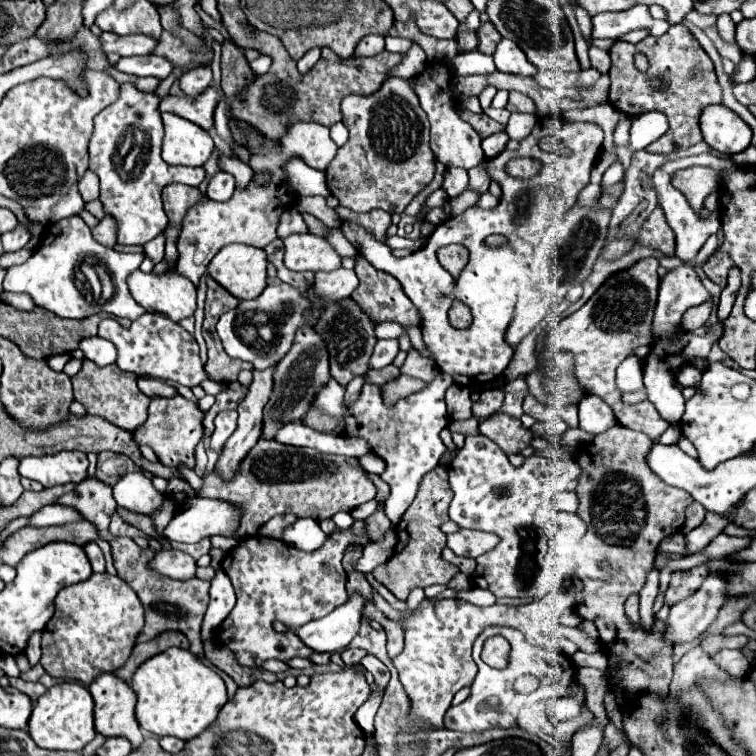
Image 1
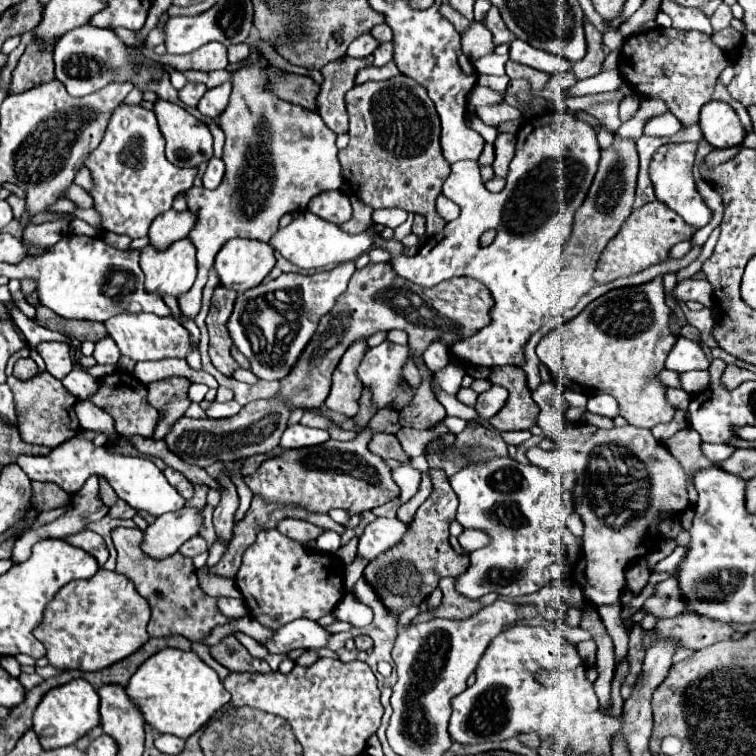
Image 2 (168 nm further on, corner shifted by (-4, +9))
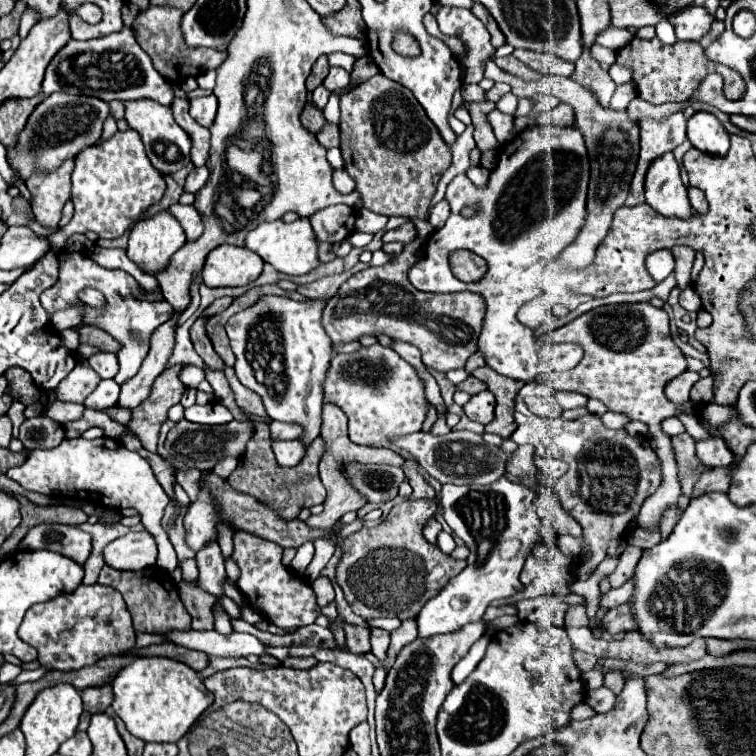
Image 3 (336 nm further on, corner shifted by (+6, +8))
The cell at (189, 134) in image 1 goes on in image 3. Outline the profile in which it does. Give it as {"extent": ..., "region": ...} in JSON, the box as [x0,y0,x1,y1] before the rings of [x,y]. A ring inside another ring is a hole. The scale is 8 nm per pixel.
{"extent":[124,100,192,174],"region":[[[132,100],[132,102],[124,102],[126,108],[126,122],[132,130],[136,130],[144,142],[146,154],[152,162],[152,166],[160,172],[160,174],[172,174],[178,172],[180,168],[184,168],[190,162],[190,148],[192,148],[192,140],[186,136],[186,132],[176,124],[172,110],[168,106],[156,104],[154,100]]]}

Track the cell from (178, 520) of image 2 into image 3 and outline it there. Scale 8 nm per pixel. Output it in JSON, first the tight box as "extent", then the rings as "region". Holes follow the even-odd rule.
{"extent":[102,532,158,570],"region":[[[130,532],[102,550],[104,564],[116,570],[144,570],[156,564],[158,548],[148,532]]]}

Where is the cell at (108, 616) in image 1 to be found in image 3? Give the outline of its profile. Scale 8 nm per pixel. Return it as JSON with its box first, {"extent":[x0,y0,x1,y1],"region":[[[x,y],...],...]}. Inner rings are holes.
{"extent":[18,584,136,670],"region":[[[80,584],[70,594],[60,594],[44,604],[34,604],[18,630],[20,638],[38,650],[38,662],[48,670],[80,670],[104,656],[130,650],[136,642],[132,618],[120,592],[110,586]]]}

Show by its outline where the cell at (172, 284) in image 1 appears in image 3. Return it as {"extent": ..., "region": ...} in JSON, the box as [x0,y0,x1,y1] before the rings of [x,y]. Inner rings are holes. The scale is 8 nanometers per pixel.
{"extent":[128,210,186,274],"region":[[[160,210],[150,218],[140,218],[132,226],[128,258],[146,274],[156,274],[184,244],[186,236],[180,222],[168,210]]]}

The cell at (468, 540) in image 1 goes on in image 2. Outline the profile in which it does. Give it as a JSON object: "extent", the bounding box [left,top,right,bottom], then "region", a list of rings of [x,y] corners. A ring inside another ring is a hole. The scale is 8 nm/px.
{"extent":[458,529,490,551],"region":[[[464,529],[462,535],[458,537],[460,545],[464,551],[476,551],[480,547],[486,547],[490,543],[490,535],[486,535],[486,531],[476,531],[476,529]]]}

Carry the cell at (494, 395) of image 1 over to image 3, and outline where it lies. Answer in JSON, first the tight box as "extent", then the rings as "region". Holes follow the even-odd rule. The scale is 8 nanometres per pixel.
{"extent":[464,390,494,424],"region":[[[484,390],[480,394],[474,394],[470,402],[464,406],[464,414],[480,424],[488,424],[494,418],[494,396],[492,392]]]}

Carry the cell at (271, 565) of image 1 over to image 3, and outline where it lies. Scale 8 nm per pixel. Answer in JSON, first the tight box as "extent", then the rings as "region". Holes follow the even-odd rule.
{"extent":[234,532,320,630],"region":[[[250,532],[234,534],[234,562],[240,566],[238,588],[250,600],[248,604],[264,612],[272,624],[284,630],[296,630],[312,624],[320,616],[316,594],[304,578],[294,578],[286,566],[282,566],[282,548],[270,540],[258,538]]]}

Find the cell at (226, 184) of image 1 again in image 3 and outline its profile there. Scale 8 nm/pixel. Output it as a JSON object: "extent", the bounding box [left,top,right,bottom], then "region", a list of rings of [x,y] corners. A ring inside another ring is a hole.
{"extent":[184,166,208,194],"region":[[[200,166],[200,168],[194,168],[188,176],[186,176],[186,184],[184,184],[184,192],[192,192],[196,194],[208,180],[208,168],[206,166]]]}

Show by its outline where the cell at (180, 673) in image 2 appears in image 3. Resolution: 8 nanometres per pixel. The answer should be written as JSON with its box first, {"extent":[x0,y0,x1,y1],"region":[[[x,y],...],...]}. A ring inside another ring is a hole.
{"extent":[112,658,214,742],"region":[[[138,658],[132,664],[124,666],[116,678],[112,680],[114,688],[114,700],[112,708],[122,718],[126,730],[144,740],[144,742],[178,742],[190,726],[198,720],[198,716],[214,702],[214,696],[206,690],[204,682],[200,680],[198,672],[188,668],[182,662],[174,662],[170,658]]]}

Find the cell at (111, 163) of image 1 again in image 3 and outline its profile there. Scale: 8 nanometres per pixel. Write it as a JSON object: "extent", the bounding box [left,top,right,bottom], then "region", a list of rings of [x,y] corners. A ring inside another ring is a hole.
{"extent":[56,130,166,244],"region":[[[132,130],[116,132],[108,142],[90,146],[76,156],[76,168],[72,172],[72,194],[74,218],[66,228],[56,234],[58,244],[76,232],[96,232],[100,238],[120,238],[150,204],[158,202],[166,190],[166,182],[160,172],[150,164],[140,136]]]}

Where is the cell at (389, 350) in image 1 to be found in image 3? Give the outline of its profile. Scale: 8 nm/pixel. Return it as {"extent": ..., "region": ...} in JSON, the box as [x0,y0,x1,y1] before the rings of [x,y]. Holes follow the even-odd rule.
{"extent":[324,344,430,460],"region":[[[374,344],[368,348],[360,348],[354,354],[336,354],[332,356],[330,368],[324,378],[324,404],[336,404],[348,418],[348,436],[354,444],[362,446],[374,446],[374,448],[388,448],[396,450],[404,460],[416,460],[410,452],[404,452],[402,448],[394,446],[394,438],[414,434],[422,430],[422,422],[426,420],[430,402],[424,394],[424,382],[420,380],[416,368],[408,364],[404,358],[400,358],[392,348],[386,348],[382,344]]]}

